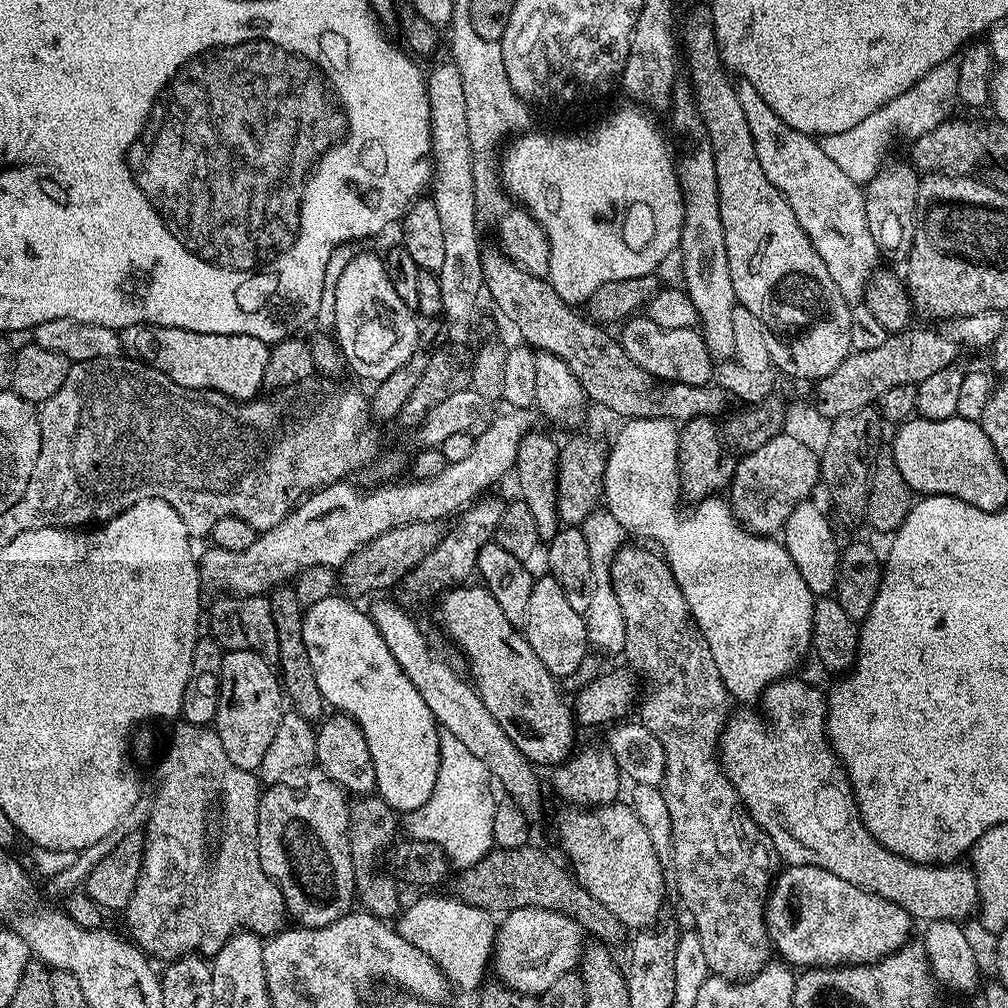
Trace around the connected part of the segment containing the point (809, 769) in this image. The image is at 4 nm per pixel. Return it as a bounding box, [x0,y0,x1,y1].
[718,678,980,922]

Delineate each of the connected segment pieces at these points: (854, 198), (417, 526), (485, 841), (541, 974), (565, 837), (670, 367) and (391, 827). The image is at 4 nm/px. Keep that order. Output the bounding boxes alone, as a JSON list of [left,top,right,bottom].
[[736,79,882,302],[338,520,445,597],[407,732,497,866],[491,908,586,997],[560,802,664,930],[618,314,714,386],[348,794,402,922]]

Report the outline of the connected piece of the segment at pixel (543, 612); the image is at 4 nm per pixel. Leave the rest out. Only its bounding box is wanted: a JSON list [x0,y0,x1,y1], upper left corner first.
[522,574,590,678]

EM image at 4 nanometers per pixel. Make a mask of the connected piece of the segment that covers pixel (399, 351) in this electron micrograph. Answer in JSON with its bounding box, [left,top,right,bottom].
[330,250,422,382]

